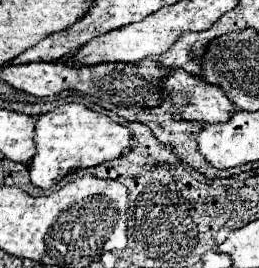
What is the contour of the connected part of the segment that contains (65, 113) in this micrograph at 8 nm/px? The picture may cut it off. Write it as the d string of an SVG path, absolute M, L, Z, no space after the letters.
M63 104L43 116L35 126L35 158L31 160L31 182L37 188L53 188L67 174L83 168L93 168L103 162L115 160L129 146L131 132L127 126L113 122L111 118L93 112L81 104Z

